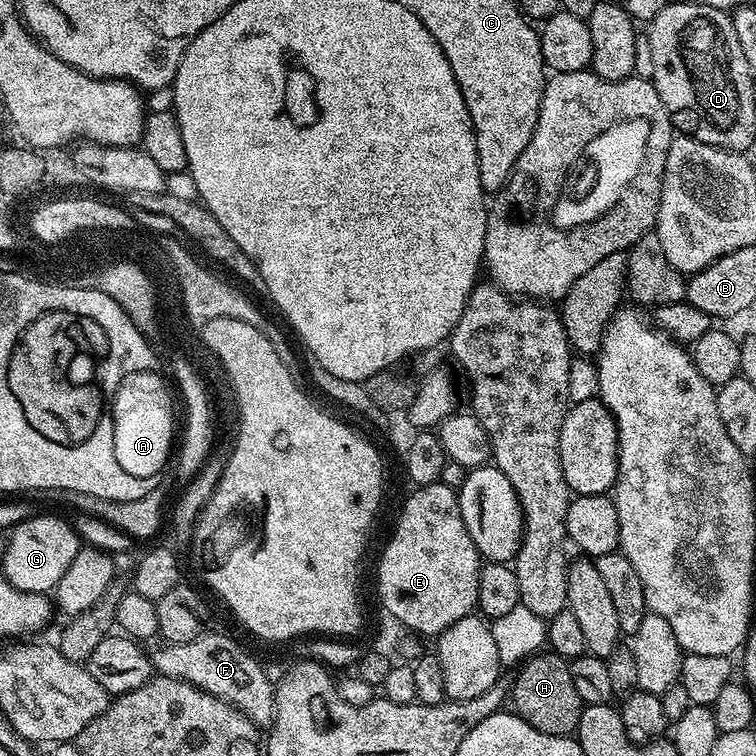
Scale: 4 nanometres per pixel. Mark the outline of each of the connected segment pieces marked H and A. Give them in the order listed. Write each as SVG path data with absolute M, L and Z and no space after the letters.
M544 650L528 657L517 672L520 673L516 681L513 679L510 684L510 704L516 715L530 722L534 730L542 730L542 734L572 736L580 725L580 715L586 705L579 696L579 685L571 674L569 661L551 650Z
M157 372L130 373L112 394L114 454L122 470L135 477L157 477L169 454L174 434L172 394Z

